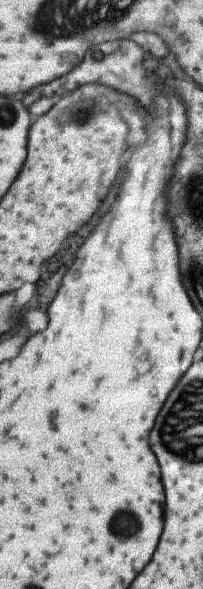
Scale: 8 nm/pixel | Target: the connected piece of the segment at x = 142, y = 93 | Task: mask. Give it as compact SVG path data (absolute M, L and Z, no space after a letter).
M118 40L118 42L102 42L100 46L92 46L92 48L88 48L88 52L86 52L86 58L76 66L76 68L72 68L72 72L68 72L68 74L62 74L60 78L56 78L56 80L52 80L52 82L46 82L46 84L42 84L42 86L36 86L36 88L32 88L32 90L28 90L26 94L24 94L24 98L22 98L22 104L24 106L28 106L28 104L32 104L32 102L36 102L38 98L42 98L42 96L46 96L46 98L50 98L52 102L56 102L56 100L60 100L60 96L64 96L66 92L72 92L74 88L78 88L78 86L82 86L82 84L104 84L104 86L108 86L108 88L112 88L112 90L124 90L126 94L130 94L130 96L134 96L142 106L146 106L148 108L148 102L150 102L150 90L152 88L156 88L156 78L150 74L148 76L148 80L144 78L144 74L148 72L148 70L154 70L154 58L150 58L150 54L146 54L146 52L142 52L142 48L138 46L138 44L134 44L132 40Z

